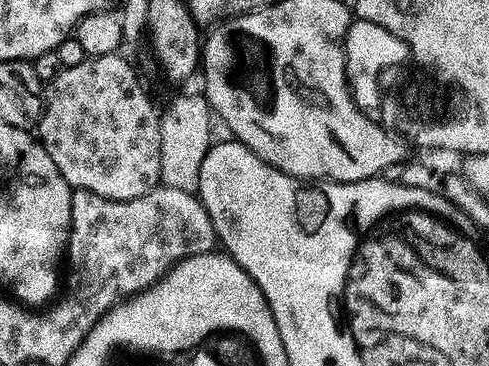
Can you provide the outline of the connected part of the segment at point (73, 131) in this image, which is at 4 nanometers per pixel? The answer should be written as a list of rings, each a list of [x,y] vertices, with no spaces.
[[[117,53],[100,58],[86,58],[83,59],[84,62],[72,68],[63,69],[61,76],[45,87],[42,120],[36,127],[36,134],[40,139],[41,146],[47,150],[48,156],[52,156],[56,168],[60,168],[64,180],[71,188],[74,190],[87,190],[96,196],[107,198],[113,202],[131,202],[137,198],[145,197],[159,185],[162,177],[162,137],[160,136],[162,120],[160,110],[154,107],[153,100],[146,95],[146,90],[139,80],[135,68],[122,57],[123,55]]]

